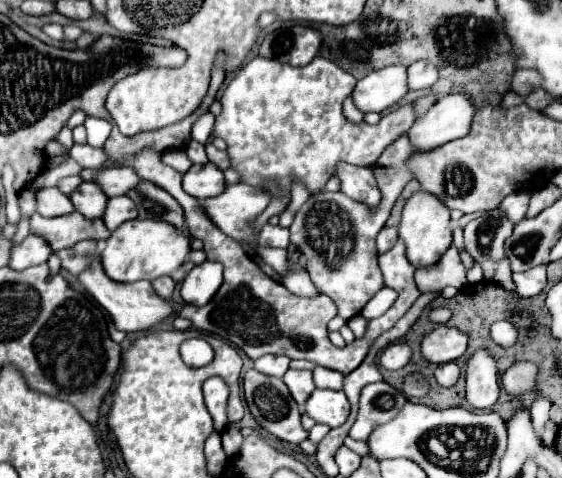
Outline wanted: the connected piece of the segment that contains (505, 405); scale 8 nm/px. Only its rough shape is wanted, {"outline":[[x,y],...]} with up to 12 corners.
{"outline":[[505,395],[489,409],[505,421],[515,409],[531,405],[531,399],[505,399]]}

